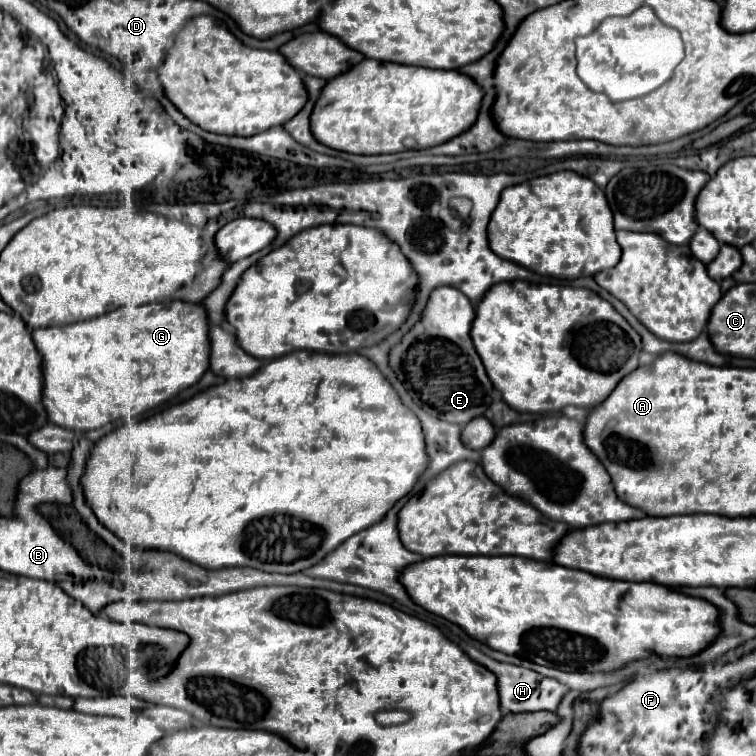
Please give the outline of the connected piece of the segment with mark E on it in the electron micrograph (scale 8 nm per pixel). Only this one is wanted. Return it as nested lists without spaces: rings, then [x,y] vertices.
[[[438,286],[432,290],[420,320],[388,354],[390,368],[414,402],[430,416],[460,426],[472,418],[484,416],[494,390],[470,340],[472,320],[474,308],[470,300],[452,286]]]

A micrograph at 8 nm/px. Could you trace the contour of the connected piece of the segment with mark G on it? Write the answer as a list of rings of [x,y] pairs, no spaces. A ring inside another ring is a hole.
[[[156,302],[144,306],[122,306],[98,318],[66,326],[30,330],[42,356],[42,406],[48,420],[68,430],[96,430],[120,418],[136,418],[180,390],[196,384],[208,370],[208,316],[202,304]]]

